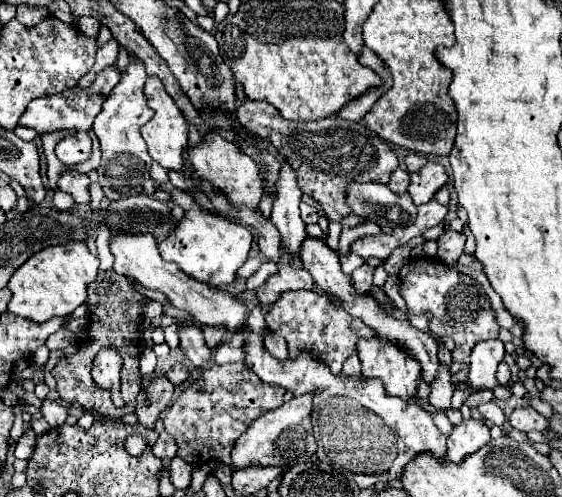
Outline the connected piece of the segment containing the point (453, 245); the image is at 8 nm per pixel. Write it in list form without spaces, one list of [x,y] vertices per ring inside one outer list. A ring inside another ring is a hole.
[[[446,230],[444,234],[438,236],[438,258],[444,264],[456,264],[460,254],[464,252],[464,242],[466,236],[464,232],[456,232],[456,230]]]

